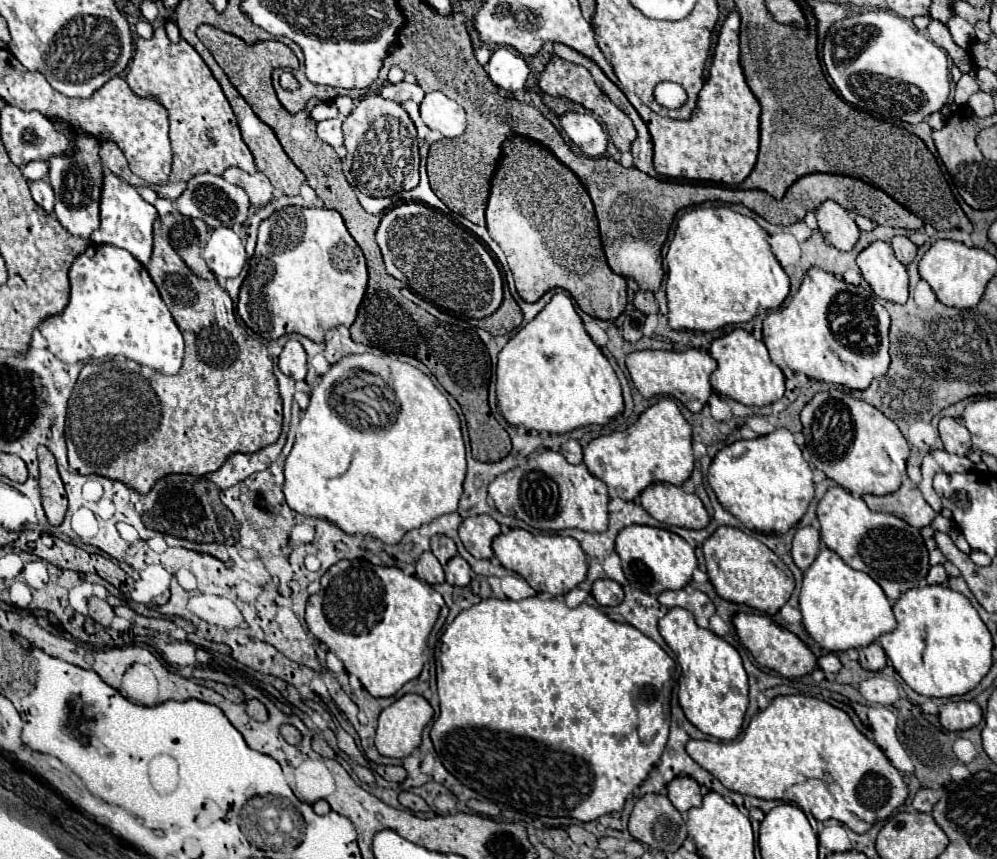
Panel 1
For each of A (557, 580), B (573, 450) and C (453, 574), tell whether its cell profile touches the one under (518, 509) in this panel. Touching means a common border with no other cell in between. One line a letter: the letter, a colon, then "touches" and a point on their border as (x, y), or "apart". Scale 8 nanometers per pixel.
A: touches (548, 532)
B: touches (567, 460)
C: apart

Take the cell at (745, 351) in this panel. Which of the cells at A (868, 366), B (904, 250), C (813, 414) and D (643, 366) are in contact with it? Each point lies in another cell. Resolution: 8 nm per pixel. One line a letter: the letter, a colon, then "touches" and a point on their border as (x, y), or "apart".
A: touches (769, 356)
B: apart
C: apart
D: touches (713, 370)

